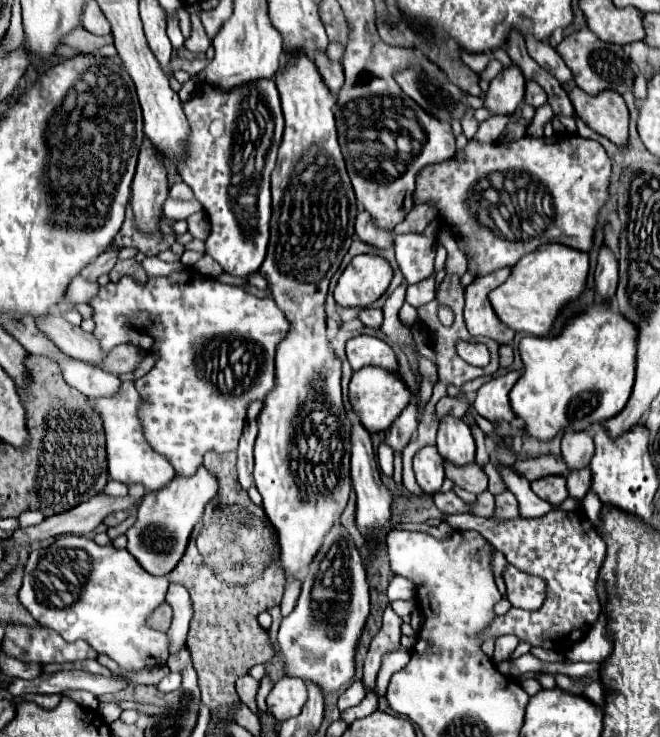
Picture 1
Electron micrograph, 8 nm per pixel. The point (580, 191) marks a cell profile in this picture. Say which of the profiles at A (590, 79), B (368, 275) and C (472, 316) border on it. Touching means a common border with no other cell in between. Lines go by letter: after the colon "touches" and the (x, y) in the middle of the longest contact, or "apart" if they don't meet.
A: apart
B: apart
C: touches (493, 271)

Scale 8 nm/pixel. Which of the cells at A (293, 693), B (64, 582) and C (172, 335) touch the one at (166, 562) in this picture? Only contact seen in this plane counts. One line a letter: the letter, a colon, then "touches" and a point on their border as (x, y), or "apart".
A: apart
B: touches (142, 566)
C: touches (189, 475)

